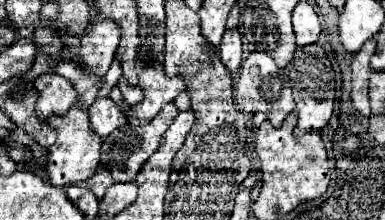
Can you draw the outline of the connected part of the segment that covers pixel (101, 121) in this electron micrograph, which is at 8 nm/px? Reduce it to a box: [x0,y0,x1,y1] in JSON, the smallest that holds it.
[88,97,128,139]

